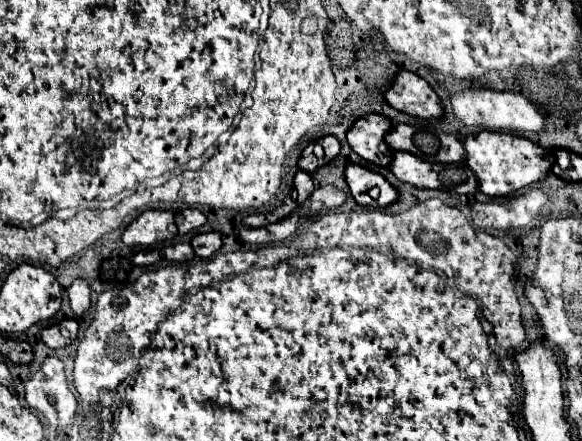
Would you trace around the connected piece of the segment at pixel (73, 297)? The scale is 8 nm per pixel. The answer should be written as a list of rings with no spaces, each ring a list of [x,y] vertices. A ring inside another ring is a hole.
[[[76,280],[70,288],[68,288],[68,296],[70,296],[70,306],[72,312],[76,316],[82,316],[88,312],[90,308],[90,288],[84,280]]]

